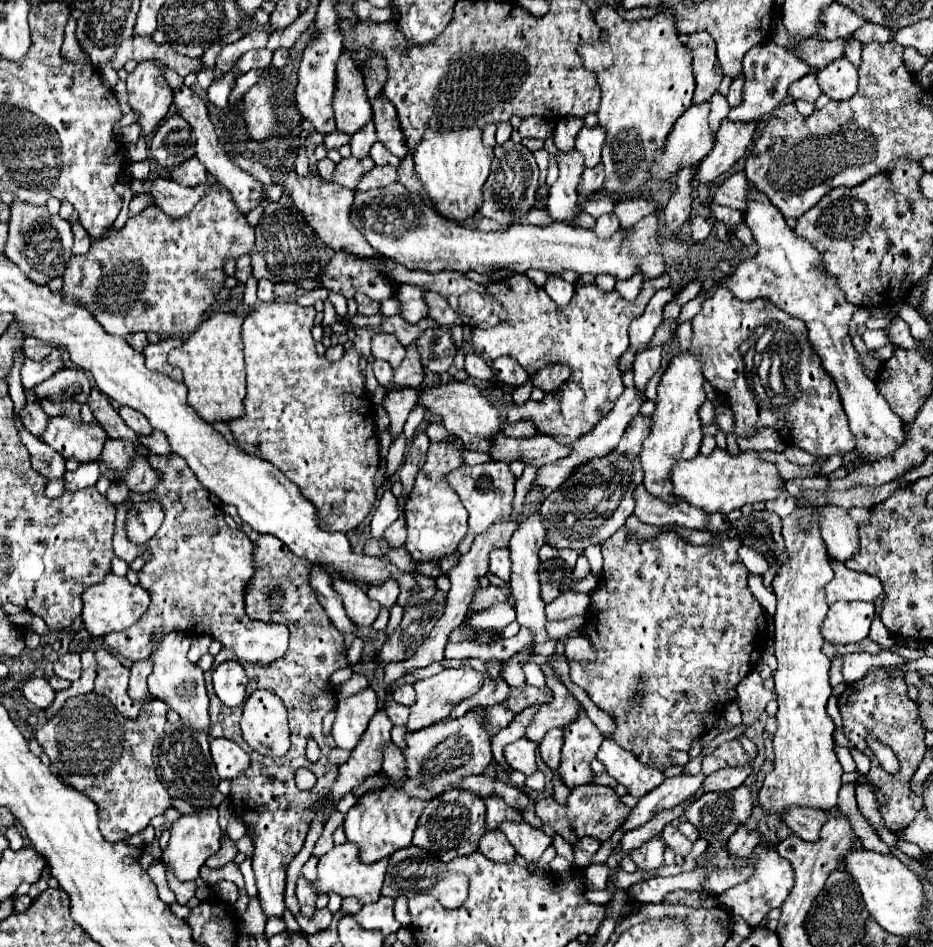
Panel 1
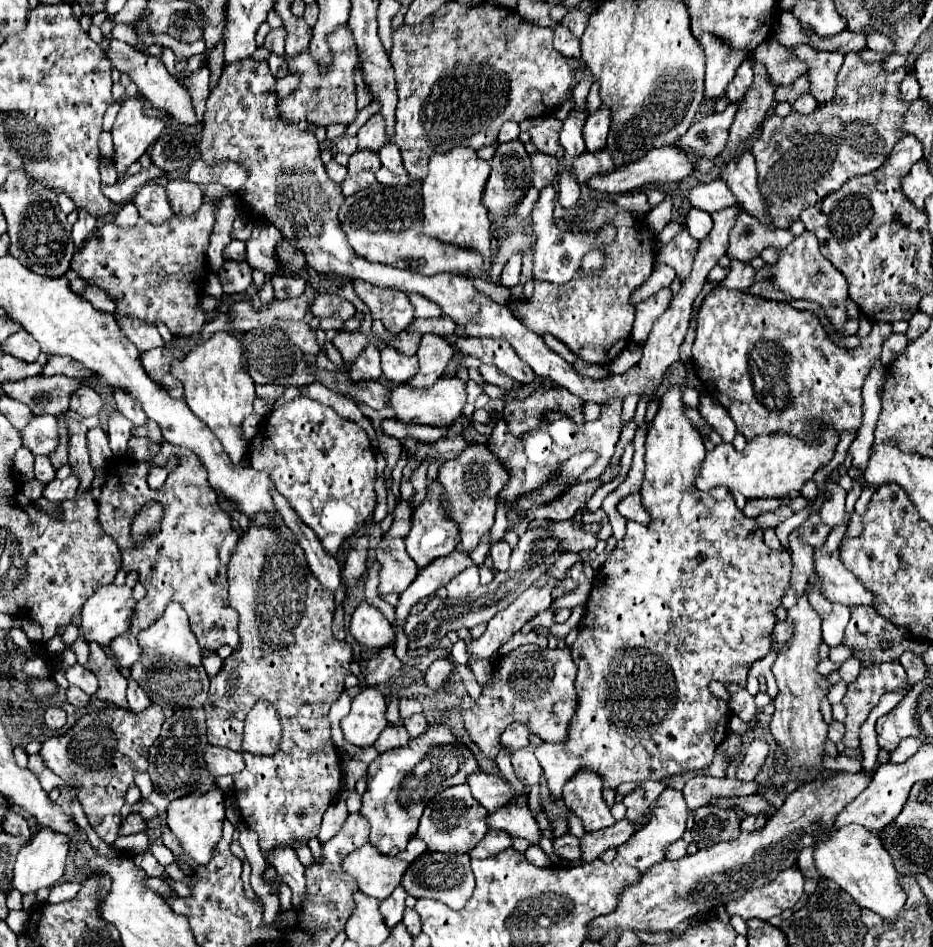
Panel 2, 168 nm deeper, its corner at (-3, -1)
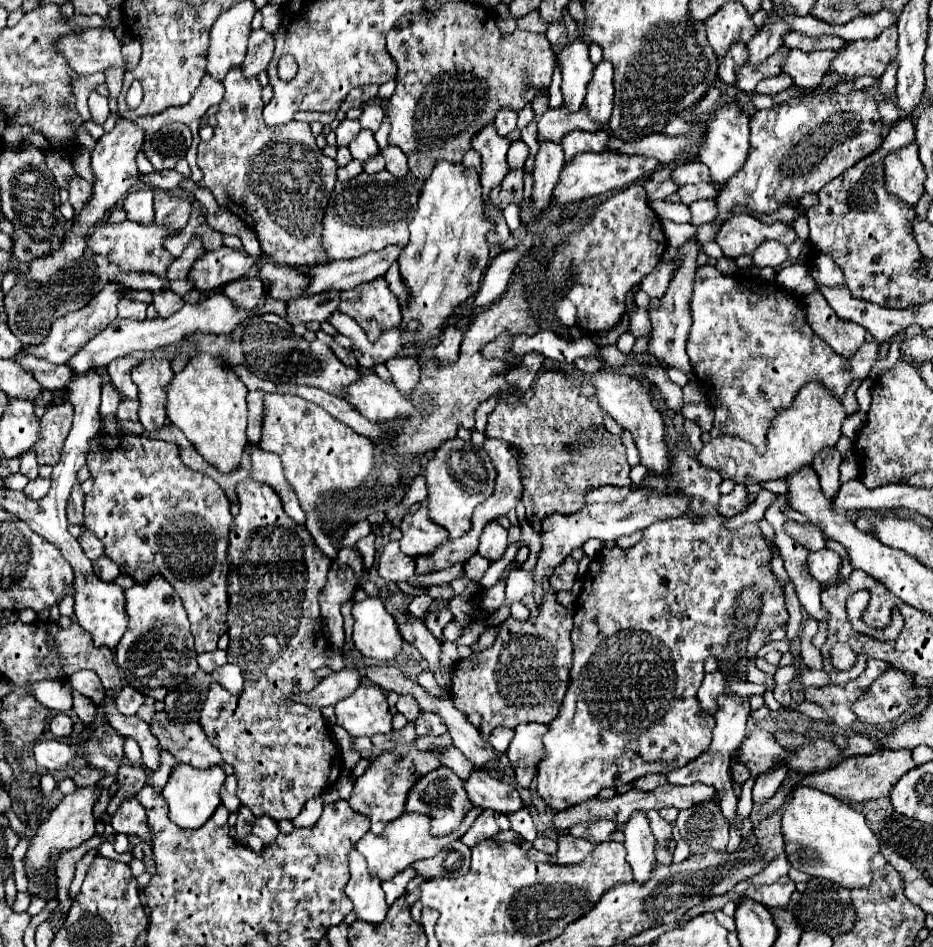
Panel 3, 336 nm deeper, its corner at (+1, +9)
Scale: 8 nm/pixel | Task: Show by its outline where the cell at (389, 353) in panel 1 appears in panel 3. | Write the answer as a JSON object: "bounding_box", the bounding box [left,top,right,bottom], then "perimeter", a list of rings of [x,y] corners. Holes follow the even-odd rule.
{"bounding_box":[385,358,419,394],"perimeter":[[[391,358],[385,362],[387,370],[393,374],[393,382],[395,386],[405,392],[411,394],[413,388],[419,382],[419,364],[413,358]]]}

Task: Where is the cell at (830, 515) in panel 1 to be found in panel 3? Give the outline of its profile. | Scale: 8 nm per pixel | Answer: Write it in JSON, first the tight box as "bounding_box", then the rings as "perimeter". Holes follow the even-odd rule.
{"bounding_box":[813,448,841,498],"perimeter":[[[827,448],[825,452],[817,454],[817,460],[813,460],[813,470],[819,474],[821,488],[827,498],[833,498],[839,490],[839,464],[841,464],[841,454],[835,448]]]}

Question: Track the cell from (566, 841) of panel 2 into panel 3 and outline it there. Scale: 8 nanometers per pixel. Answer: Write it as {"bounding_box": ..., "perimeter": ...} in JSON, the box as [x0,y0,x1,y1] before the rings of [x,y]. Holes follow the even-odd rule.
{"bounding_box":[533,836,557,854],"perimeter":[[[541,836],[541,838],[533,840],[533,848],[537,848],[543,854],[555,854],[557,840],[555,838],[549,838],[549,836]]]}

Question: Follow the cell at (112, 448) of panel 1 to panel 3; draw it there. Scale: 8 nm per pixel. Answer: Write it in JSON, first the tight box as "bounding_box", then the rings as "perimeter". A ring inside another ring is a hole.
{"bounding_box":[101,384,121,416],"perimeter":[[[103,384],[103,398],[101,398],[101,416],[109,416],[117,412],[117,404],[119,404],[121,396],[119,392],[113,388],[113,384]]]}

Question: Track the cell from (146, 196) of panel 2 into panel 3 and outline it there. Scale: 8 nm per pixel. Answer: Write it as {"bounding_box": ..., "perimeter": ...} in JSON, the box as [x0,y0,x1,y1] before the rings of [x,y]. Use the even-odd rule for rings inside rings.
{"bounding_box":[123,190,153,224],"perimeter":[[[137,190],[129,192],[123,200],[123,208],[127,212],[127,220],[137,224],[153,224],[153,192],[151,190]]]}

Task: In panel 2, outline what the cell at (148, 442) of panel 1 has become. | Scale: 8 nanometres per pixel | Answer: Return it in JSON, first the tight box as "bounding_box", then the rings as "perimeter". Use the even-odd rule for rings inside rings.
{"bounding_box":[132,422,163,444],"perimeter":[[[147,422],[147,424],[143,424],[143,426],[139,426],[139,428],[132,428],[133,436],[145,436],[145,438],[149,438],[149,440],[153,440],[155,444],[161,444],[163,442],[163,436],[161,436],[161,428],[155,424],[155,422]]]}

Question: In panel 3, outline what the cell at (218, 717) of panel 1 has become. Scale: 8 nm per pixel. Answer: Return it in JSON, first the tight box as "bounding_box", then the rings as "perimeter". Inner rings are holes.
{"bounding_box":[201,478,343,820],"perimeter":[[[247,478],[237,484],[239,514],[233,518],[231,542],[229,542],[229,638],[227,662],[241,666],[243,676],[257,676],[257,682],[245,680],[243,692],[233,696],[221,684],[213,682],[201,710],[201,726],[209,742],[221,750],[221,756],[227,764],[235,768],[237,778],[237,798],[245,804],[255,816],[271,816],[273,820],[293,820],[309,798],[315,798],[327,790],[329,784],[335,784],[341,768],[343,756],[335,746],[329,728],[319,712],[319,708],[307,708],[303,704],[293,704],[287,700],[293,694],[309,692],[317,686],[315,670],[327,666],[327,638],[323,634],[323,622],[319,614],[319,592],[327,582],[329,564],[333,562],[325,556],[309,536],[305,526],[299,526],[295,520],[285,516],[281,498],[267,484],[257,484]],[[279,558],[301,558],[291,566],[283,566]]]}

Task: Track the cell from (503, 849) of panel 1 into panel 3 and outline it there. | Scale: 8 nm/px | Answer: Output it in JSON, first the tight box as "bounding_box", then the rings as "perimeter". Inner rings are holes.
{"bounding_box":[461,812,499,848],"perimeter":[[[481,812],[481,816],[473,822],[473,826],[467,830],[467,834],[461,838],[469,848],[473,848],[477,842],[481,842],[481,840],[487,840],[487,838],[491,838],[493,834],[497,834],[499,832],[499,826],[497,826],[497,822],[495,822],[495,816],[493,816],[493,812]]]}

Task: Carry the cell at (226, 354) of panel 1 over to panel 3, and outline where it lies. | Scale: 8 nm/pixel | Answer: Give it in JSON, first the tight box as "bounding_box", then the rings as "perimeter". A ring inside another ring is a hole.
{"bounding_box":[165,354,247,472],"perimeter":[[[197,354],[183,372],[175,374],[167,388],[165,412],[167,420],[177,426],[193,448],[219,472],[233,472],[239,462],[247,440],[247,388],[245,384],[229,370],[223,368],[223,362],[211,354]]]}

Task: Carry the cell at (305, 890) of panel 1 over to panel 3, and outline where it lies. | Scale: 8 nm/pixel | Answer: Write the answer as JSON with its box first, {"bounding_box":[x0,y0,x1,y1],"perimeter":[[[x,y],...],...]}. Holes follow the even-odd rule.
{"bounding_box":[251,816,279,844],"perimeter":[[[257,816],[251,824],[251,832],[257,834],[265,844],[271,844],[279,836],[277,822],[269,820],[269,816]]]}

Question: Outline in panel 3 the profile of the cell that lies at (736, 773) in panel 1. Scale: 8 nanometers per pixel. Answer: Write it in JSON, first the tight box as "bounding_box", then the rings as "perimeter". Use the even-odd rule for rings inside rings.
{"bounding_box":[731,764,751,784],"perimeter":[[[733,764],[733,768],[731,768],[731,778],[733,778],[733,782],[745,784],[749,776],[751,776],[751,772],[749,772],[749,768],[745,768],[745,764]]]}

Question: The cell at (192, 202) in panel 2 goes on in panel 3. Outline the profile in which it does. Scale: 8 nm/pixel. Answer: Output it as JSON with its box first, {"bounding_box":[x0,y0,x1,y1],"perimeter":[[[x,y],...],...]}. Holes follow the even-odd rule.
{"bounding_box":[155,190,191,234],"perimeter":[[[157,190],[155,194],[155,224],[165,224],[165,228],[171,230],[171,234],[181,232],[187,226],[189,214],[191,214],[191,202],[183,198],[175,198],[167,192]]]}

